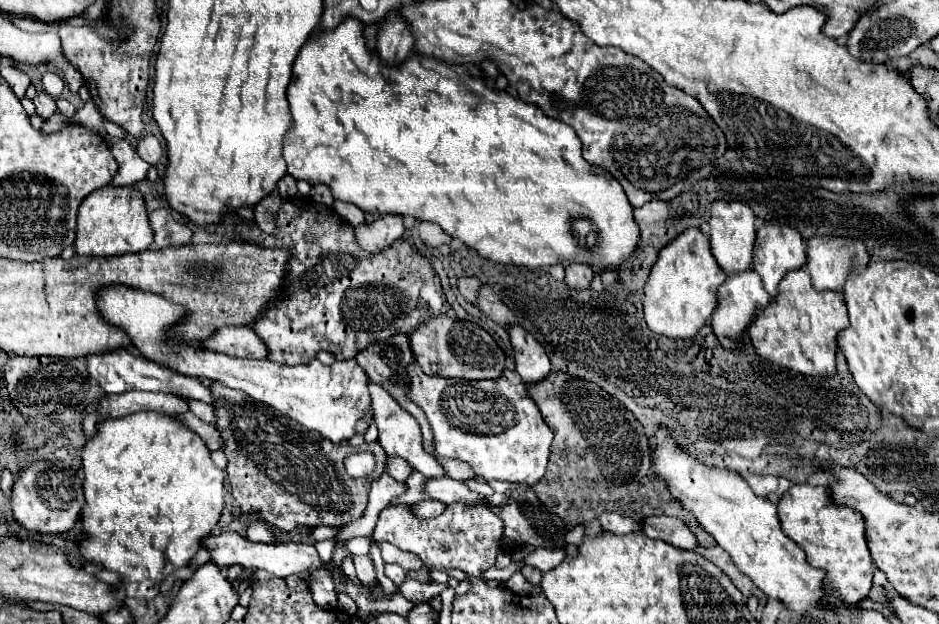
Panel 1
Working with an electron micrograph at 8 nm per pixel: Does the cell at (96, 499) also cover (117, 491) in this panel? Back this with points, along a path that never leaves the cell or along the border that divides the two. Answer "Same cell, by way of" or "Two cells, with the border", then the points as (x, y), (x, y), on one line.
Same cell, by way of (109, 501)

